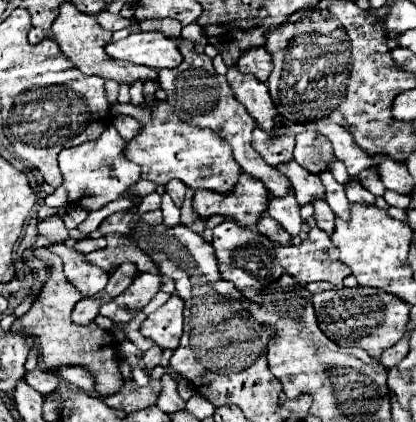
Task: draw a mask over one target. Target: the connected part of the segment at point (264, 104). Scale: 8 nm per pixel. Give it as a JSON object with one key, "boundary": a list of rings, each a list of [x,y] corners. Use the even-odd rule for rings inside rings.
{"boundary":[[[236,67],[228,69],[226,79],[234,91],[234,97],[248,109],[258,127],[268,135],[276,135],[274,117],[278,115],[278,111],[270,99],[268,87],[258,79],[254,79],[252,75],[242,75]]]}

